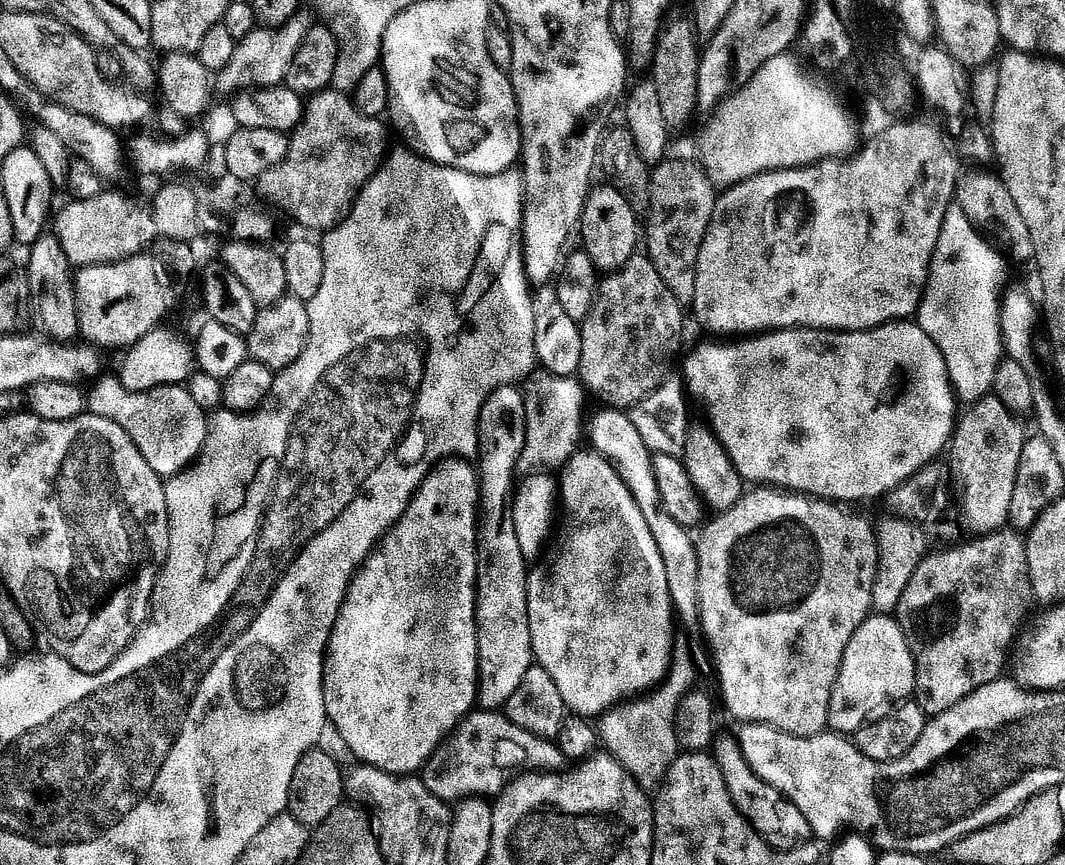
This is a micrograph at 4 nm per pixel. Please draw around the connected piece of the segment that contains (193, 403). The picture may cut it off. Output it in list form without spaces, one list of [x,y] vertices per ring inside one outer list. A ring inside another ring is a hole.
[[[108,374],[98,378],[91,388],[88,398],[85,397],[85,409],[99,417],[106,418],[118,426],[130,436],[131,441],[137,446],[142,458],[146,459],[150,468],[162,478],[171,478],[180,471],[189,467],[202,453],[204,444],[208,440],[208,426],[210,423],[208,414],[205,414],[199,402],[193,394],[179,383],[164,384],[152,390],[130,392],[124,388],[117,375]]]

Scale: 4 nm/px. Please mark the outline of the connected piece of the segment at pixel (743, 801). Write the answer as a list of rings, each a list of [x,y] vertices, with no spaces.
[[[735,739],[722,740],[714,748],[715,762],[722,770],[722,778],[726,778],[734,806],[747,818],[753,830],[765,838],[785,836],[788,840],[800,840],[803,836],[813,835],[814,830],[806,822],[802,810],[798,810],[798,806],[787,800],[777,788],[758,778],[758,774],[746,762],[739,743]]]

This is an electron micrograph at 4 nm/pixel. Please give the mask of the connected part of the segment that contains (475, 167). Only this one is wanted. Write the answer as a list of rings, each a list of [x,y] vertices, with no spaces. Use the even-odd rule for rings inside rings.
[[[397,11],[396,17],[390,22],[384,36],[382,67],[388,76],[388,90],[391,96],[390,117],[404,132],[412,135],[415,151],[425,160],[432,160],[447,168],[457,168],[475,176],[497,176],[509,171],[512,164],[521,159],[522,141],[520,138],[520,108],[516,105],[516,95],[512,89],[512,81],[505,69],[494,66],[494,61],[486,50],[486,30],[490,20],[484,12],[404,12]]]

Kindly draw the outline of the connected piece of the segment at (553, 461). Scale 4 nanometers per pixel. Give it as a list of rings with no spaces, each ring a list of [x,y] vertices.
[[[536,370],[527,381],[523,394],[526,406],[526,446],[520,455],[519,467],[528,474],[563,469],[581,447],[580,415],[584,412],[585,389],[579,379]]]

